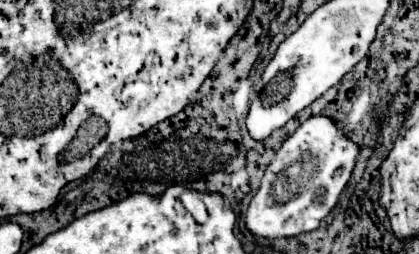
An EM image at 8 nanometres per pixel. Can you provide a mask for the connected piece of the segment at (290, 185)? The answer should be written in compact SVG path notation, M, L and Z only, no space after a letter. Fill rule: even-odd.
M310 116L288 136L276 158L266 168L260 190L246 212L246 226L262 238L298 236L316 230L320 220L336 206L340 192L350 180L360 146L352 142L328 116Z

